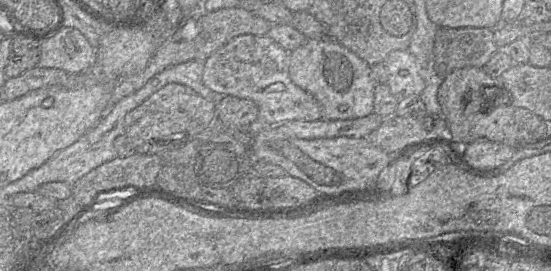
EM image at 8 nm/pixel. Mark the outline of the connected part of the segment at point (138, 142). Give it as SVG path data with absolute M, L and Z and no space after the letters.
M170 83L151 95L125 117L125 135L135 152L153 155L179 148L211 131L216 118L216 104L191 88Z

